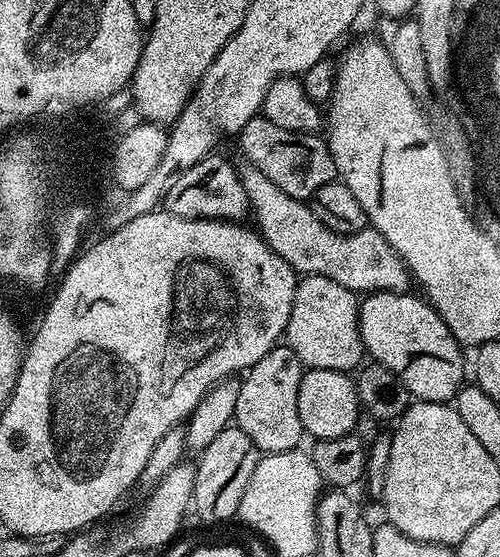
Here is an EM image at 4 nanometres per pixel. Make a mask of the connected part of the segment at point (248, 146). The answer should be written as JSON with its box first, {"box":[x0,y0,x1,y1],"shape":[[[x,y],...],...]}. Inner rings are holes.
{"box":[237,116,337,200],"shape":[[[256,116],[241,128],[237,135],[239,150],[244,154],[246,165],[261,168],[281,192],[289,192],[289,196],[309,200],[321,188],[321,184],[336,181],[337,175],[333,156],[329,152],[326,141],[318,133],[302,134],[289,132],[289,128],[277,128],[267,118]]]}

